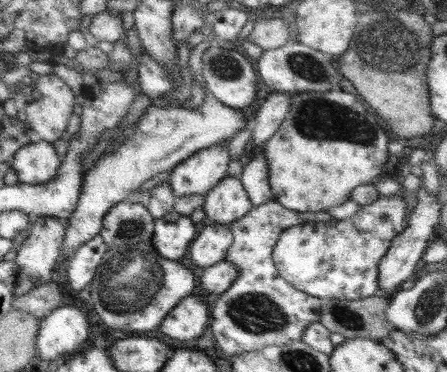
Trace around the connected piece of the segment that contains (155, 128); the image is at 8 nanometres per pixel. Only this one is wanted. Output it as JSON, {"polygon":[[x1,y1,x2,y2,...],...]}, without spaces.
{"polygon":[[205,19,204,24,200,31,204,34,204,41,199,43,190,50,190,57,188,64,195,72,195,79,201,85,206,93,206,97,203,103,198,109,190,109,181,107,179,104,175,105,165,105,161,107,156,107,151,105,147,107,147,112,142,115,139,121,136,123,137,128,135,133,129,137,122,145,115,148,115,150,108,155,101,155,100,159,95,163,94,167,89,169,85,174,85,180,82,183,82,189,75,212,67,219,67,226,63,245,61,247,61,255,59,255,59,261,67,260,68,264,69,256,75,253,75,250,84,244,85,242,91,240,95,235,99,234,101,231,101,220,103,220,103,215,113,208,113,205,120,203,121,201,127,200,127,195,134,190,140,188,141,184,147,179,153,178,153,176,173,170,179,163,186,161,191,155,198,153,201,149,211,148,212,146,218,145,226,140,233,139,241,130,248,128,250,116,248,113,239,112,235,108,227,107,223,105,217,97,213,97,212,93,207,91,205,87,205,81,203,81,203,75,201,75,201,69,203,66,202,55,203,53,214,44,216,36,213,32,213,25,211,19]]}

